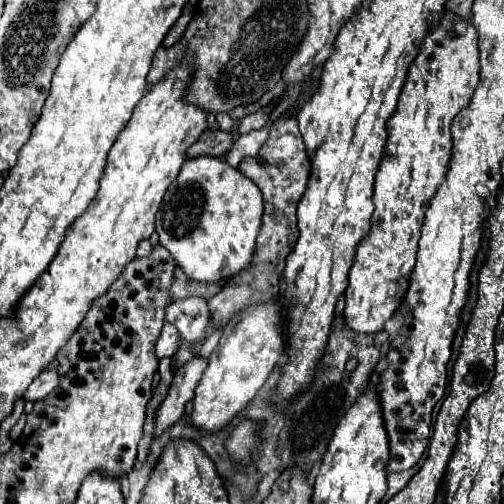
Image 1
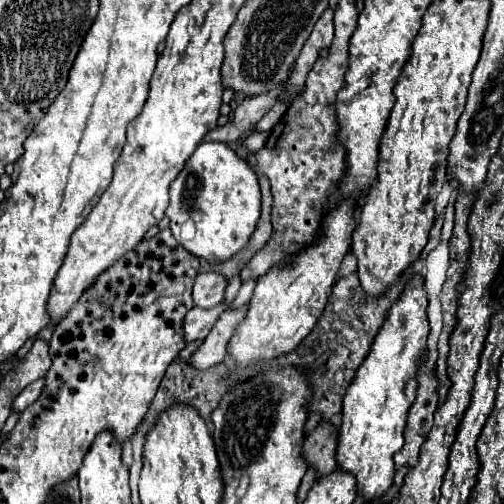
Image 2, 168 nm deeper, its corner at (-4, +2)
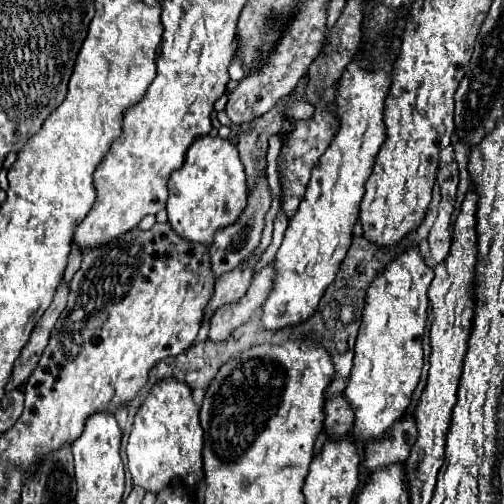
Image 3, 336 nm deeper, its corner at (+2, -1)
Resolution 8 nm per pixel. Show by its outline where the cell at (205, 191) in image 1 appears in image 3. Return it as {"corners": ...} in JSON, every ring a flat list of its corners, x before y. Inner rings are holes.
{"corners":[[199,136,189,146,183,166,169,176,169,200,167,200,169,224,181,238,187,238,191,242,211,244,213,234,219,228,223,228,223,224,233,224,233,220,241,214,241,208,245,208,245,200,247,200,247,178,243,164,239,160,237,146,219,136]]}

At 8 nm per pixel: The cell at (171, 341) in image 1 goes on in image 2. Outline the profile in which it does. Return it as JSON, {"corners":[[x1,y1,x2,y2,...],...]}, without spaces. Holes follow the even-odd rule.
{"corners":[[217,305,215,309,191,309,187,315,185,315,185,321,183,321,183,339,185,343,191,343,195,339,205,339,211,331,211,327,215,325,217,317,229,309,229,305]]}

